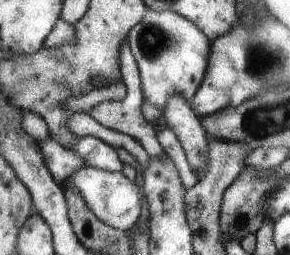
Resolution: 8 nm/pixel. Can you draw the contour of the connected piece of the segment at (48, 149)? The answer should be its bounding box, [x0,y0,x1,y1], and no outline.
[39,138,86,185]

